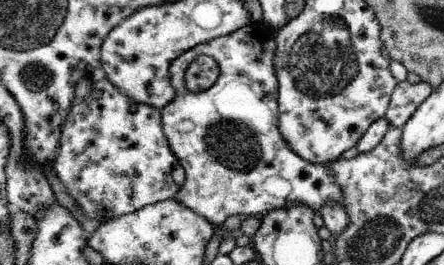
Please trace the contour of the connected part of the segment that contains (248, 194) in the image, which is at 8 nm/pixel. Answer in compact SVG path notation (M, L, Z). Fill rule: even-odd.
M251 20L246 27L230 35L217 37L189 49L174 59L170 65L170 85L174 87L176 95L160 111L162 127L170 149L178 163L182 165L186 176L184 185L173 199L186 209L198 213L215 227L222 227L230 215L237 215L242 219L249 217L261 219L264 213L280 209L288 203L306 205L316 212L322 209L322 203L326 201L344 204L344 193L330 171L331 163L316 165L304 161L290 149L290 145L278 131L278 79L274 69L275 33L262 22ZM200 55L215 59L220 75L210 89L202 93L190 93L184 83L185 71Z

